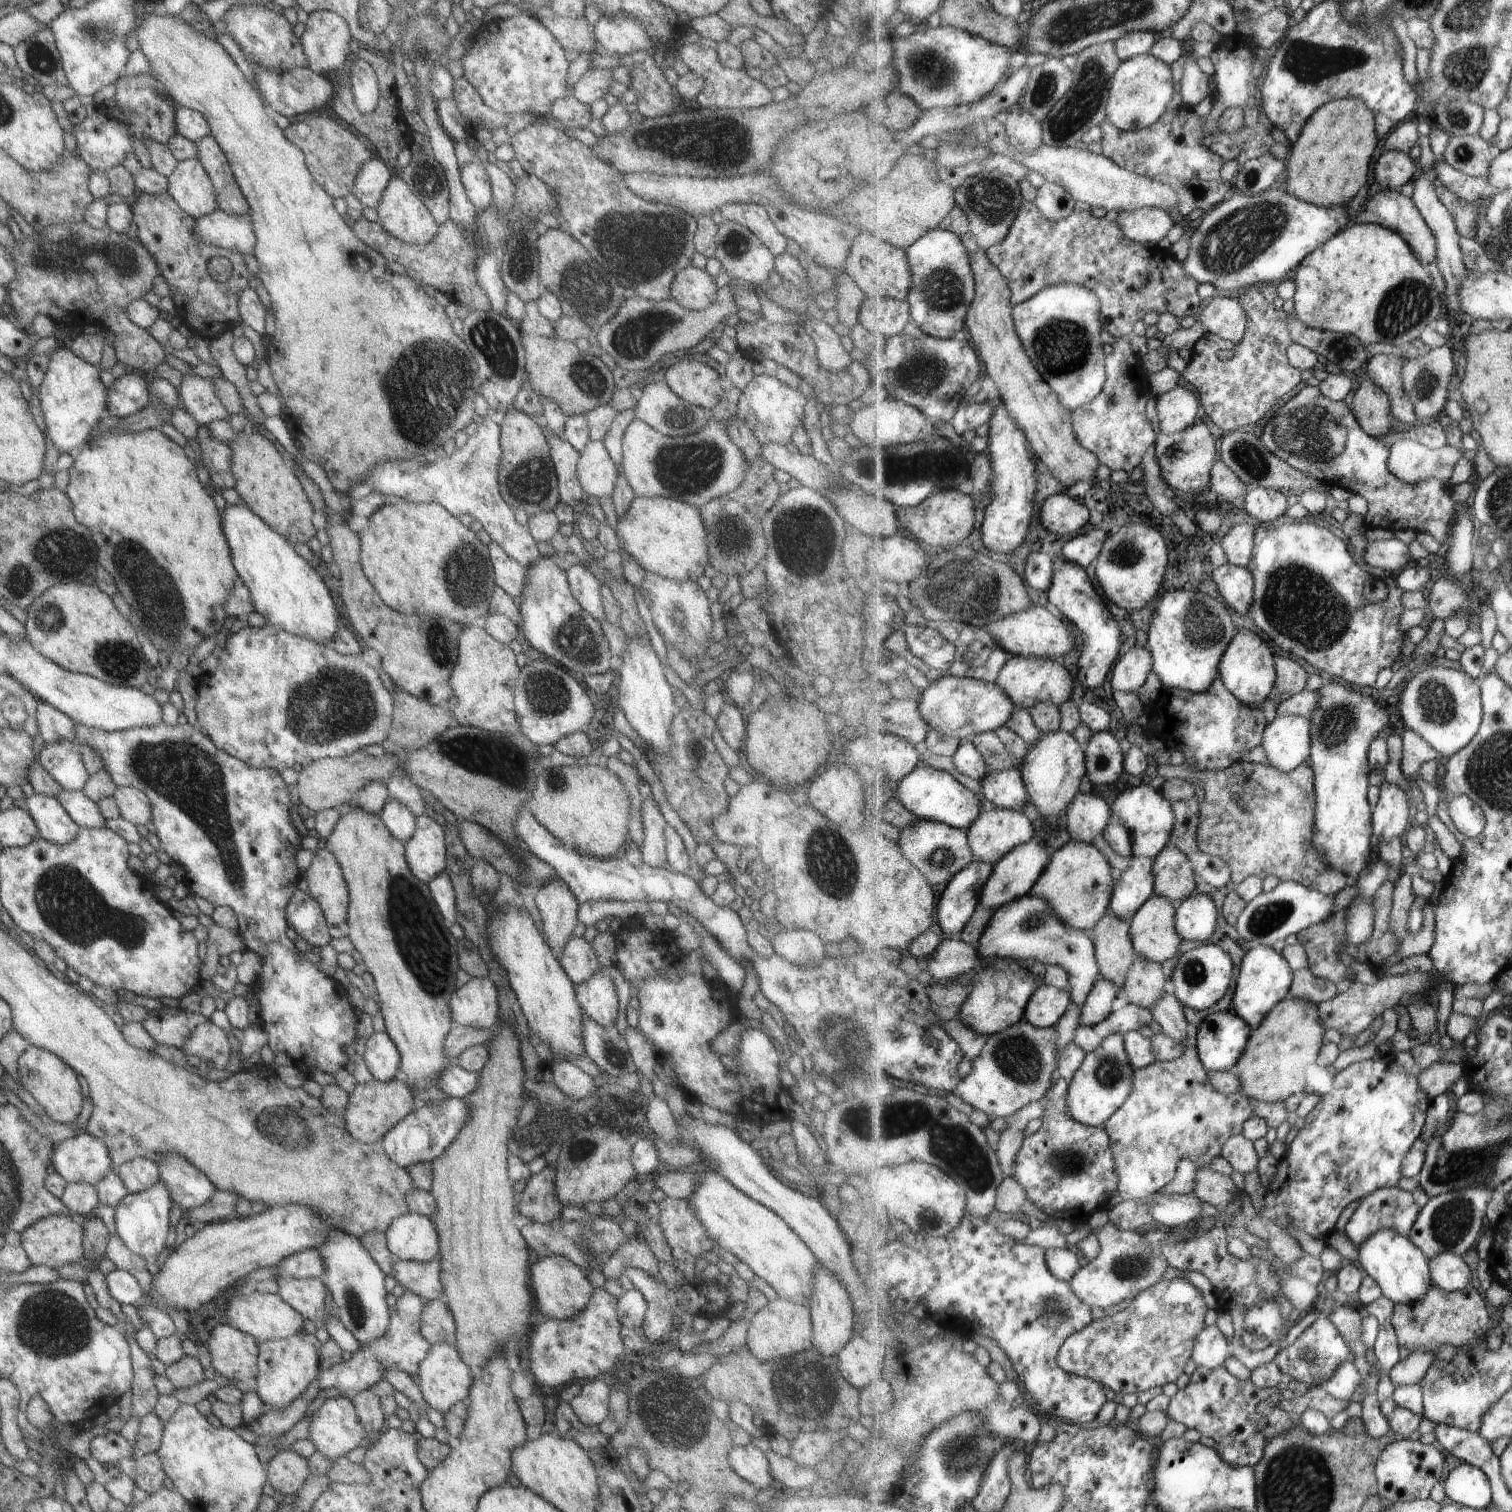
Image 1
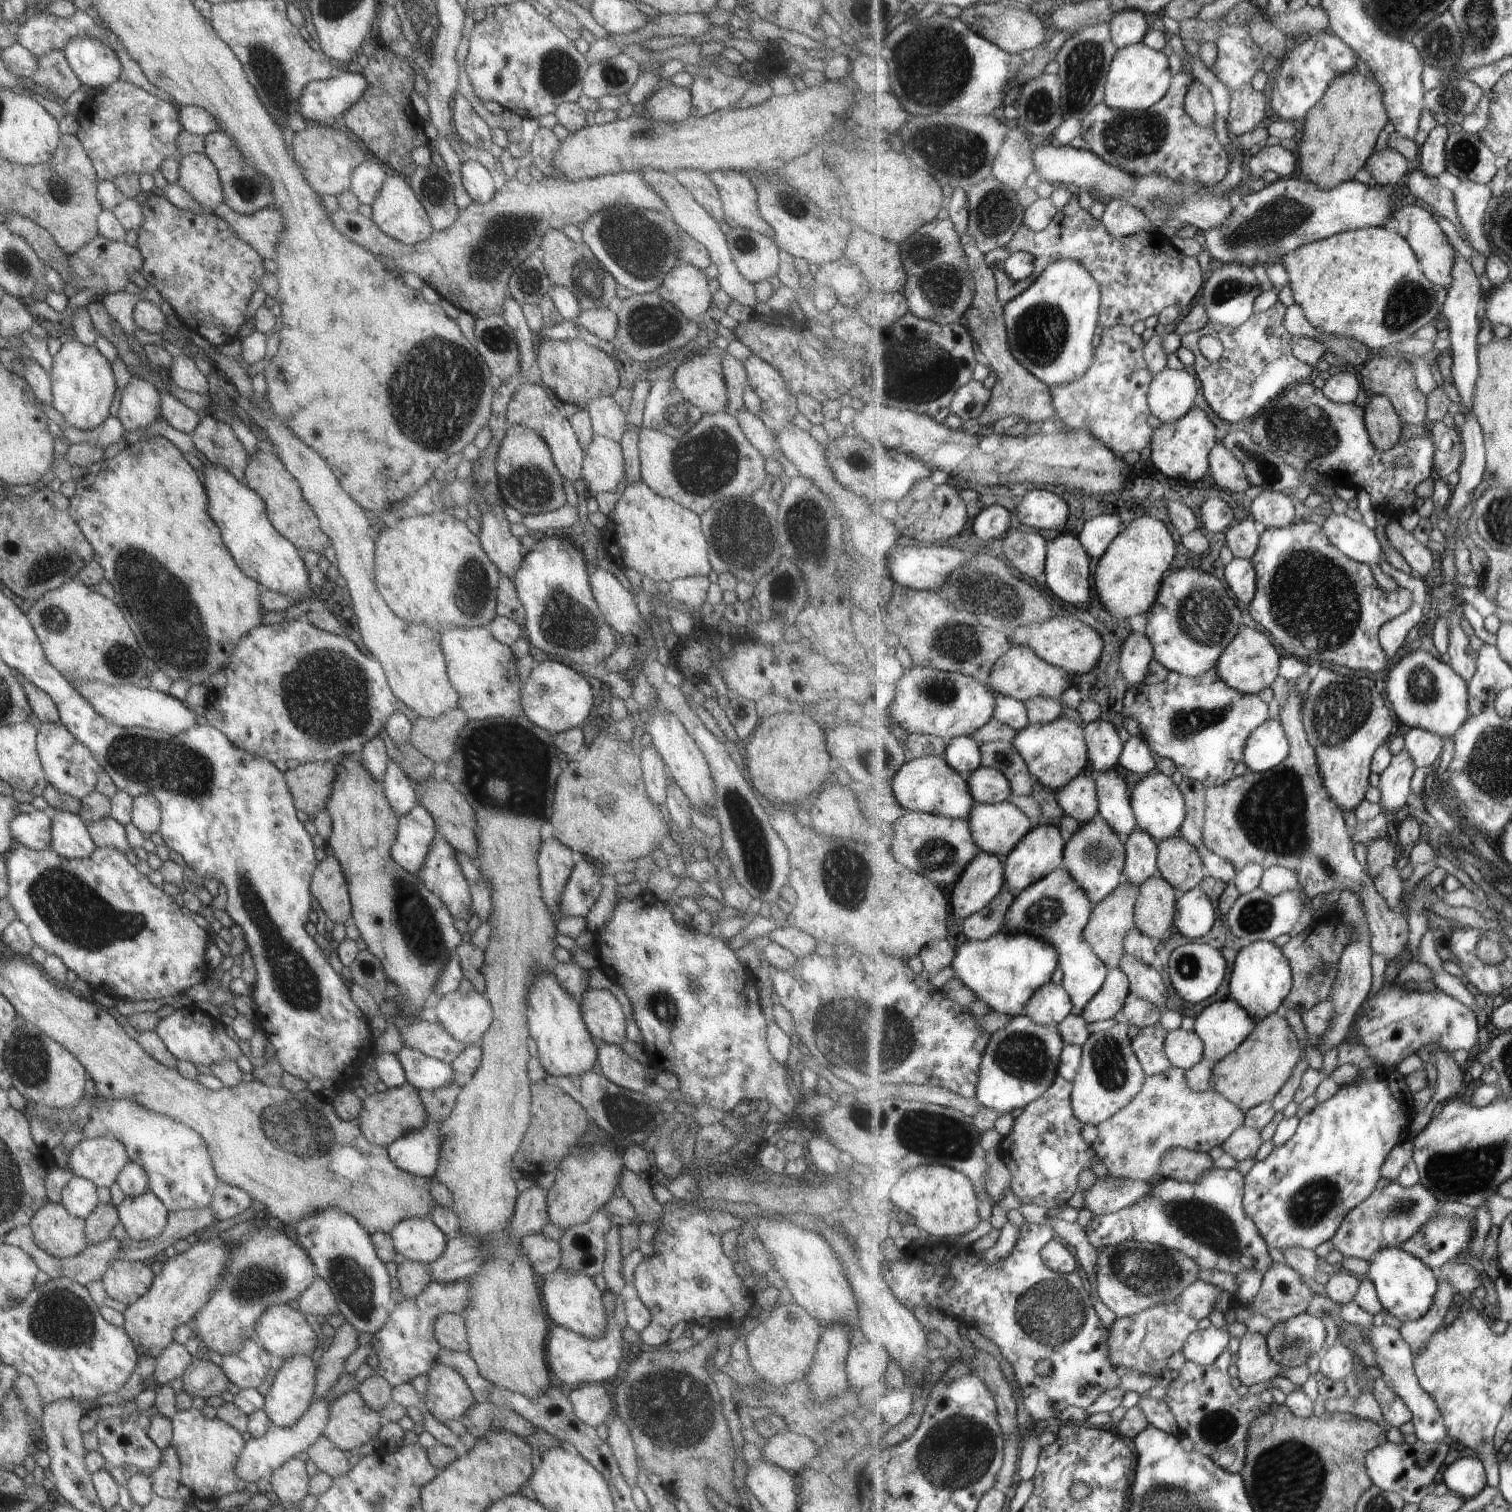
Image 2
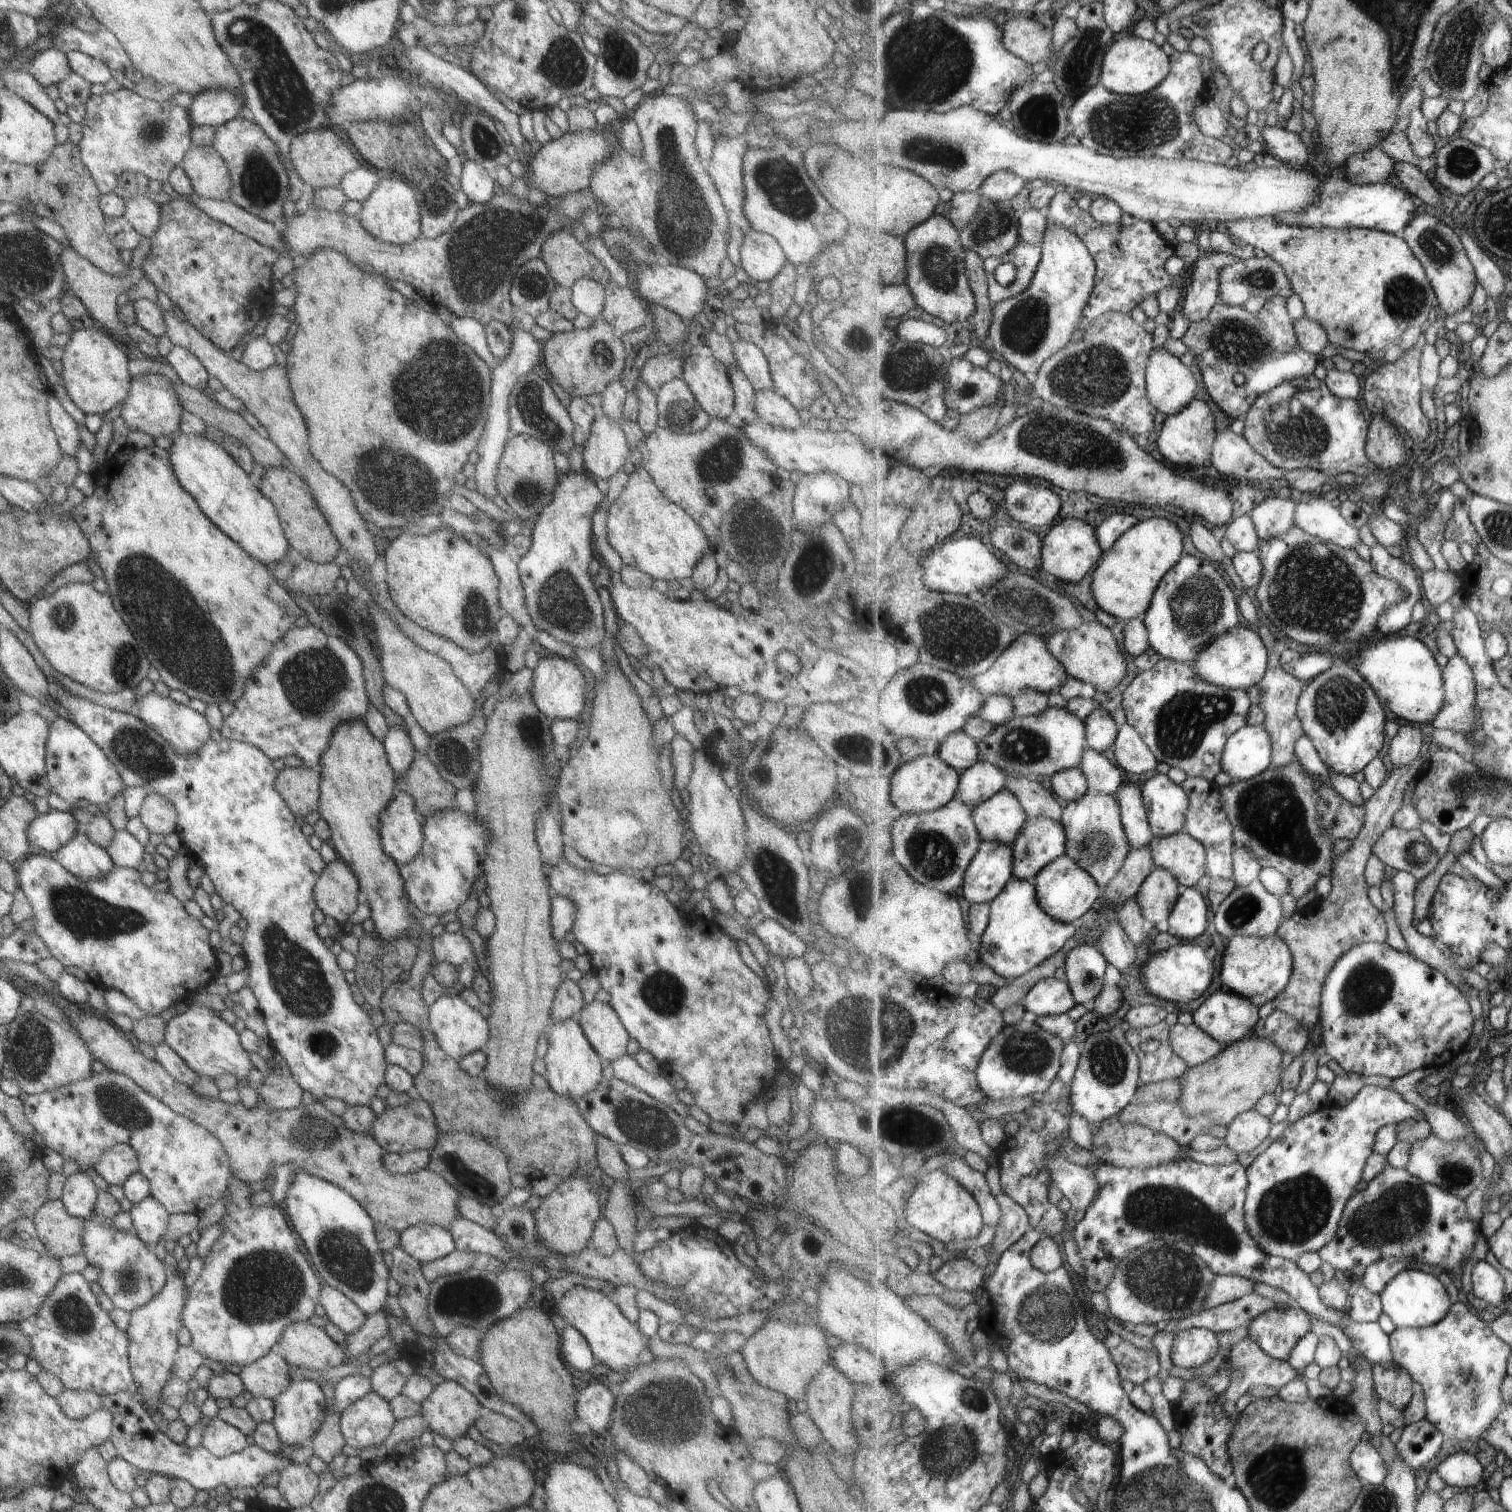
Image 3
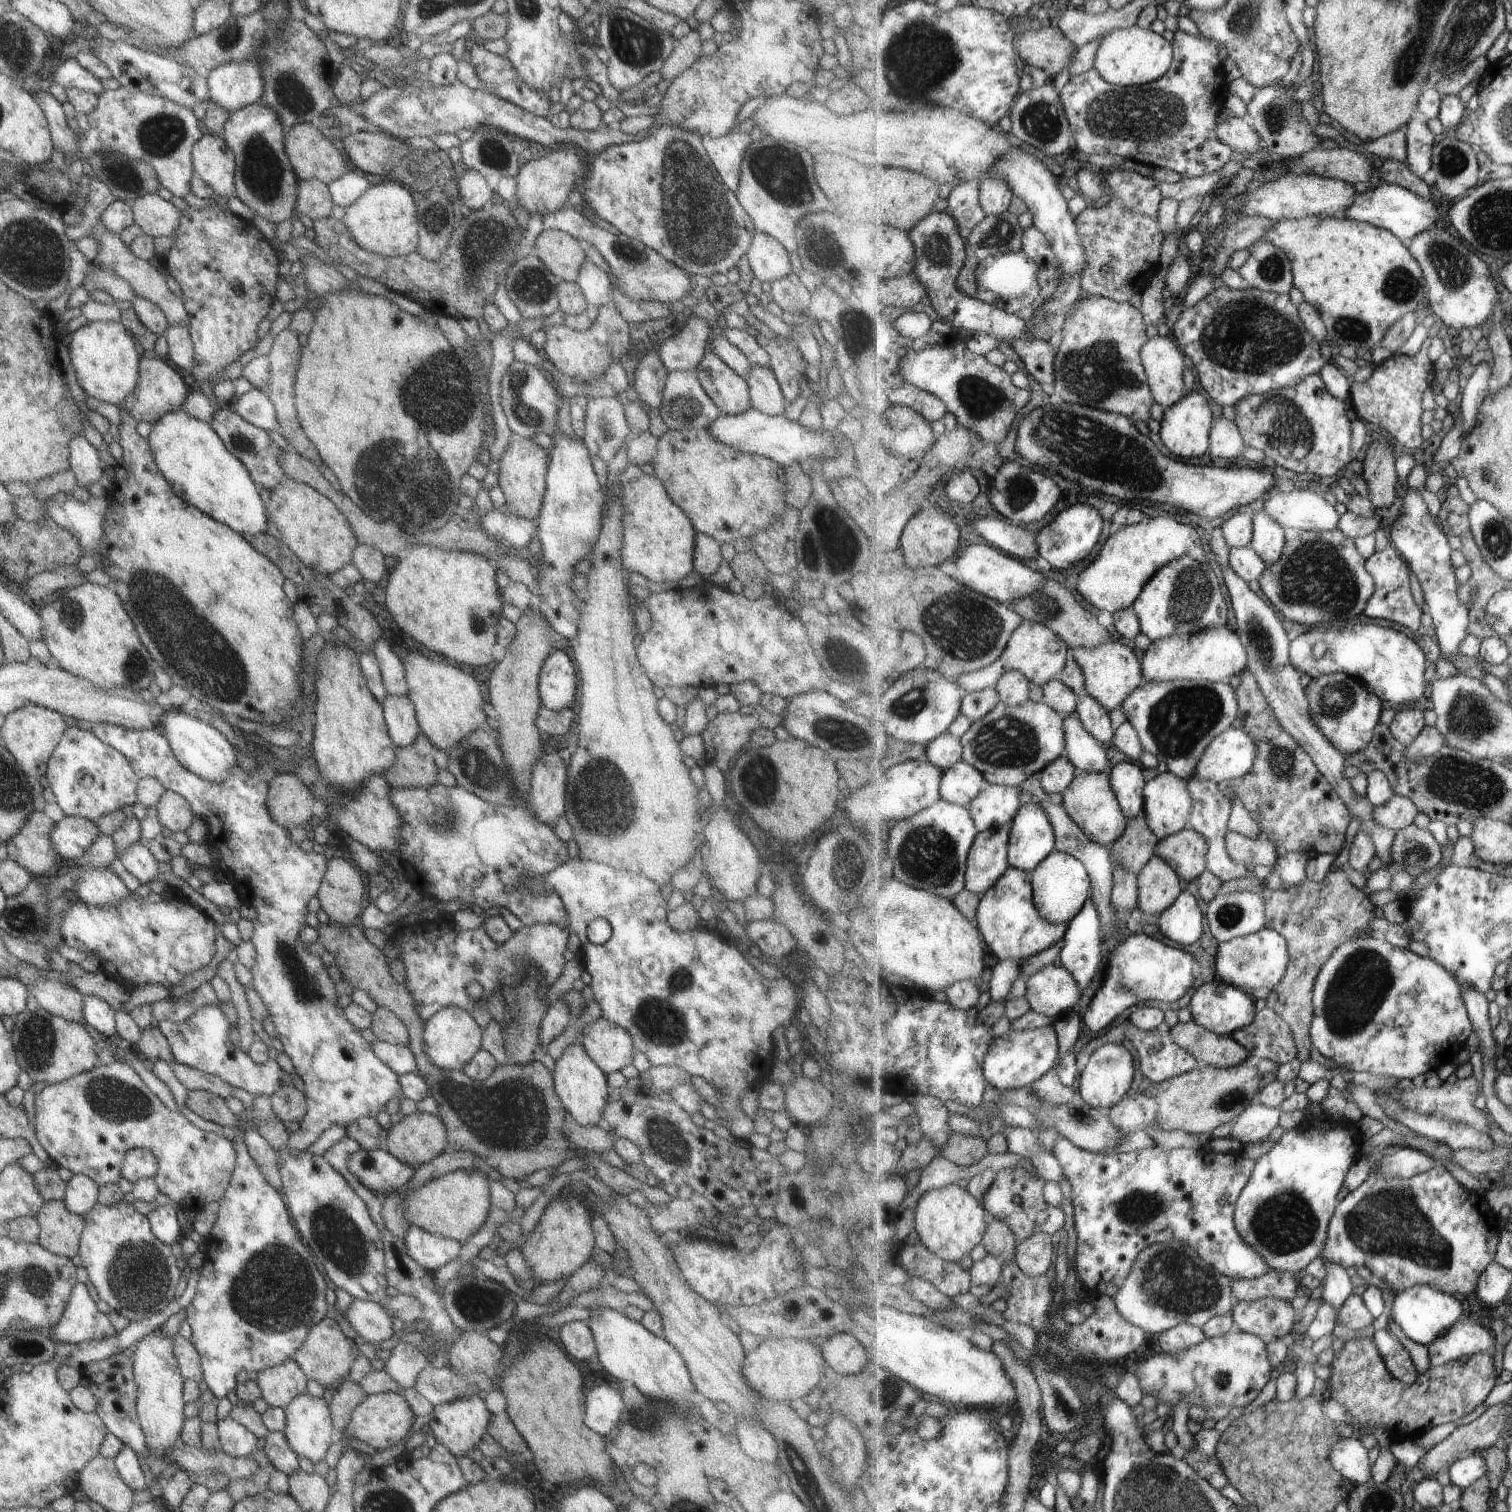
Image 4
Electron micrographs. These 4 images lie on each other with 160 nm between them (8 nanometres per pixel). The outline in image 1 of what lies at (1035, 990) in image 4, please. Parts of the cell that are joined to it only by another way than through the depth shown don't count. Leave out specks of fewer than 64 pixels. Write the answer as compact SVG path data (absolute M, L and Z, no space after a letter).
M1043 984L1033 993L1024 1016L1033 1026L1052 1027L1064 1017L1071 1004L1069 992L1057 986Z

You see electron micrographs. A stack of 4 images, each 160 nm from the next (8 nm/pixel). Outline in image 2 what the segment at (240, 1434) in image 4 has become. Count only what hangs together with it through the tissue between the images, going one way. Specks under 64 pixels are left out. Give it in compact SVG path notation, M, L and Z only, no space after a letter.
M193 1406L184 1411L176 1411L170 1423L172 1435L169 1445L175 1449L176 1455L180 1460L179 1482L184 1494L215 1502L223 1494L243 1490L247 1483L238 1479L232 1471L238 1452L244 1443L241 1435L234 1428L231 1428L217 1418L205 1419L200 1413L200 1409L196 1409Z

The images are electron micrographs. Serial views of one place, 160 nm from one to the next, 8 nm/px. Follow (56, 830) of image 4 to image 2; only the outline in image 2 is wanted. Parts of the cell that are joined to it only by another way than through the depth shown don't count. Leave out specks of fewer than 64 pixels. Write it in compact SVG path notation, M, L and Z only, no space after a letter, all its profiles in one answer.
M47 810L17 813L9 821L9 832L14 844L30 849L45 849L50 843L52 822Z

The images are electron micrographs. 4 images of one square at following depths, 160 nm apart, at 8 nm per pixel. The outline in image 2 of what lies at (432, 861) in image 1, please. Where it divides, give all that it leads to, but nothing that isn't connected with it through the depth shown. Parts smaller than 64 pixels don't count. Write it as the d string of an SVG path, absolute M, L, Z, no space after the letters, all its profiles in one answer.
M415 804L409 809L409 812L396 817L396 819L394 839L388 853L398 867L416 874L421 864L424 863L430 842L436 836L432 816L420 804Z

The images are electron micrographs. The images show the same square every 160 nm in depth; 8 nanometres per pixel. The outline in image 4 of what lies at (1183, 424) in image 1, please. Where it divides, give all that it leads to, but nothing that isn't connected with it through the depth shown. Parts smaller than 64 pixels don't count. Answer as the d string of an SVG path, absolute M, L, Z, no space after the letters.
M1154 336L1141 350L1144 370L1154 400L1163 410L1177 405L1192 390L1183 382L1189 360L1173 338Z

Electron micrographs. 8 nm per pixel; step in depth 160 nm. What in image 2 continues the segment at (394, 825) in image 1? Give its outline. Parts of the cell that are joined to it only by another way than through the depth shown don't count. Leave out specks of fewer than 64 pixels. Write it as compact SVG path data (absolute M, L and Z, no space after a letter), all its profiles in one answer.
M388 758L380 783L385 800L396 817L409 812L409 809L417 804L416 794L411 787L412 781L397 761Z

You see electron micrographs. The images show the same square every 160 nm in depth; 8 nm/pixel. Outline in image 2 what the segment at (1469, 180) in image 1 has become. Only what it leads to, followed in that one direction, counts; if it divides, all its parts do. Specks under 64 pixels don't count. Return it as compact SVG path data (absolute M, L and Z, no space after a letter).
M1461 181L1456 189L1455 196L1459 209L1459 220L1467 234L1468 244L1481 255L1489 258L1491 256L1491 244L1487 240L1487 234L1485 234L1485 221L1490 219L1491 214L1487 207L1492 202L1493 190L1491 190L1491 186L1471 181Z

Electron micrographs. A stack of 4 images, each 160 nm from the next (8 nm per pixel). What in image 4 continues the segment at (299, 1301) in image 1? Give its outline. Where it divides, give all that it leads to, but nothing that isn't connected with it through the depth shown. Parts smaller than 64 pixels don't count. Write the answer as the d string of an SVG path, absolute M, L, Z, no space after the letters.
M353 1299L343 1311L343 1316L355 1336L368 1342L377 1343L389 1339L396 1329L396 1325L387 1312L383 1312L381 1305L371 1301Z

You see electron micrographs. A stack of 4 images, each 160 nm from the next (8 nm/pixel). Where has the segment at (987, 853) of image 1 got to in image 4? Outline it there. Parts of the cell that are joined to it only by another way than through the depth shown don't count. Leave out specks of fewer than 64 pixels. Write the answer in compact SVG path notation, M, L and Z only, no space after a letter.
M989 785L983 790L969 805L977 829L993 832L1011 825L1021 810L1020 791L1019 787L1004 785Z

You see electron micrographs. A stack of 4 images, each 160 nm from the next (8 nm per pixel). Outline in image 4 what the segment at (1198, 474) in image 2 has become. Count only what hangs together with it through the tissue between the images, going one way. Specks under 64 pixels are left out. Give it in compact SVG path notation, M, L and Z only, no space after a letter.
M1197 390L1191 391L1183 400L1177 402L1177 405L1164 410L1164 417L1160 422L1160 440L1178 458L1200 458L1210 451L1213 418L1215 416L1209 408L1209 402Z

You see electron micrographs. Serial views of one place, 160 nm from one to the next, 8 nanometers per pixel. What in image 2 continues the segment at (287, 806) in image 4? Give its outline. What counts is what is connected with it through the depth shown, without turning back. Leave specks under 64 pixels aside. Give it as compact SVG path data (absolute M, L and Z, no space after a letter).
M313 761L299 763L284 773L285 786L293 806L306 815L317 814L332 789L336 761Z

